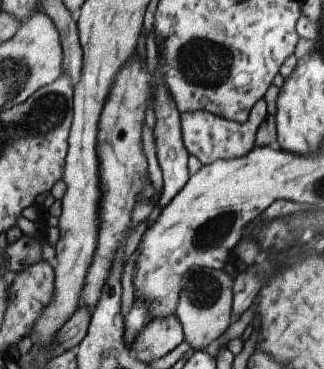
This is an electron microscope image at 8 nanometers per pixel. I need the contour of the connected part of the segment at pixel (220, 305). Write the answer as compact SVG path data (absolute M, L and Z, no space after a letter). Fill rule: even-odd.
M199 269L199 271L185 277L175 314L181 322L184 340L195 350L201 350L210 345L230 326L232 289L235 284L235 280L223 270Z

